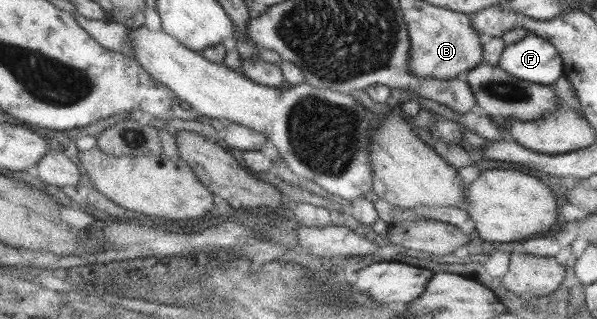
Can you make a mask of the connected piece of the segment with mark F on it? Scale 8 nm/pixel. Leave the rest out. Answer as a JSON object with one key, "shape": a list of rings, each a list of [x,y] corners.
{"shape":[[[526,35],[518,42],[505,45],[504,50],[500,53],[500,60],[497,65],[510,76],[549,86],[553,86],[556,79],[563,75],[564,70],[558,51],[547,40],[536,35]]]}

